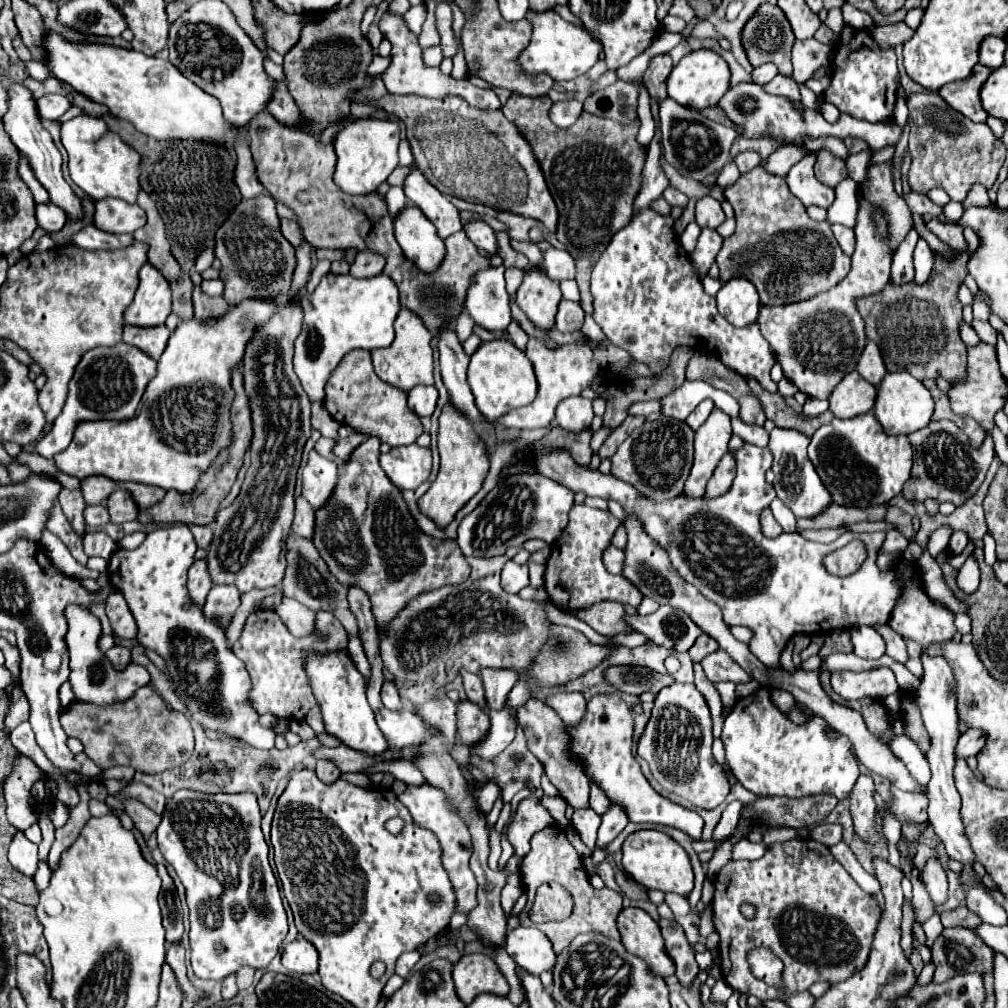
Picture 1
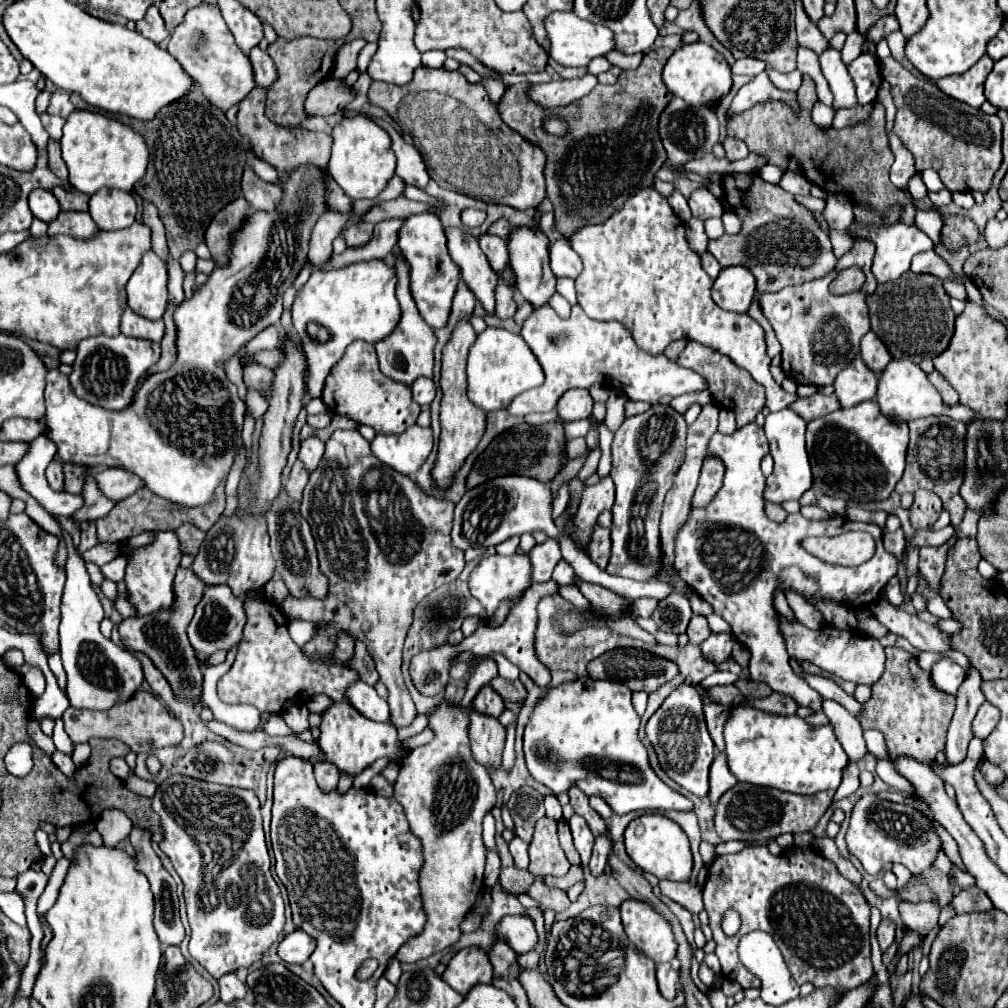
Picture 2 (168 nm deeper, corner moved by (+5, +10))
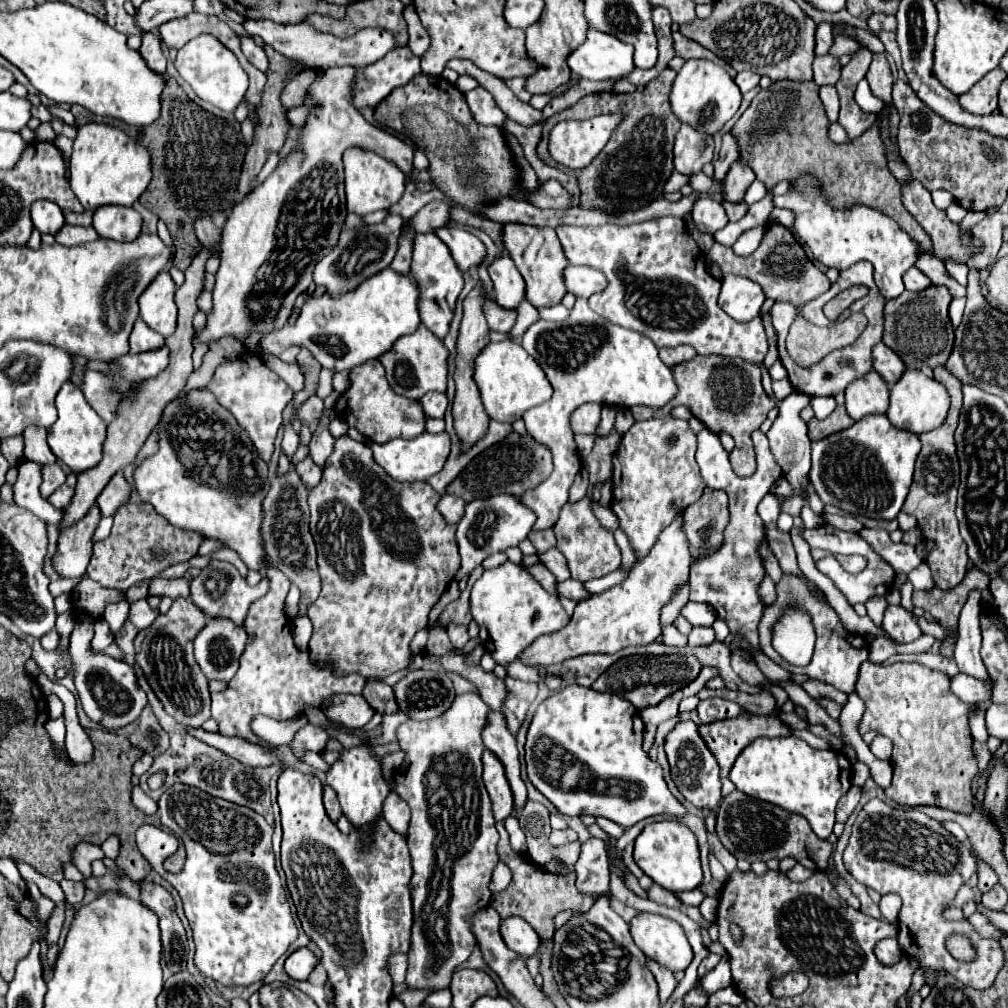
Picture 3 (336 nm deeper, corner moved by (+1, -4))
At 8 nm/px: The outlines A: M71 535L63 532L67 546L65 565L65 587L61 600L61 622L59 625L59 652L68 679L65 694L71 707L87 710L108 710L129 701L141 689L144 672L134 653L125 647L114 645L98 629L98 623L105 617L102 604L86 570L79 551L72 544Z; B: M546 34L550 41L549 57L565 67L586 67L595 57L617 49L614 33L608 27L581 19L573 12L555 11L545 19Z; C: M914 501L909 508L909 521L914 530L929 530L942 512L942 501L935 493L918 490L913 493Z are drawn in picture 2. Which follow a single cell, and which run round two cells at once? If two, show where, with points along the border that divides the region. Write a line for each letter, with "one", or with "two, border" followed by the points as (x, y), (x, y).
A: one
B: one
C: one

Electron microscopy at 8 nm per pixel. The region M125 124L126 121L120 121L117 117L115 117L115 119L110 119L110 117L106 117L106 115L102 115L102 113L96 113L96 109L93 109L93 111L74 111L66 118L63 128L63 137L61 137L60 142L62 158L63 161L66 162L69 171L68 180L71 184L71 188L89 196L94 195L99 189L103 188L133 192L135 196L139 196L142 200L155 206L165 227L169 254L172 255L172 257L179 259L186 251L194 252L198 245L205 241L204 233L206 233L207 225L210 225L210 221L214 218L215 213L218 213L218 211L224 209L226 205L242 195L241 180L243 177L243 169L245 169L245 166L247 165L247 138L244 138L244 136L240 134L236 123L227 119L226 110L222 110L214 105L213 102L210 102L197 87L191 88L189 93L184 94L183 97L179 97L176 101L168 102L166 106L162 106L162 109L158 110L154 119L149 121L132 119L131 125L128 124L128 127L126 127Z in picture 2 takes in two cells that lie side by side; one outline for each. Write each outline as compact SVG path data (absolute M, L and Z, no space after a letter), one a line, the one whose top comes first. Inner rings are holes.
M197 87L191 88L189 93L176 101L162 106L154 119L132 119L131 125L133 131L142 135L149 152L146 174L134 185L133 194L155 206L165 227L169 254L179 259L186 251L194 252L205 241L204 233L215 213L242 195L241 180L247 165L248 140L240 134L237 124L227 119L226 110L210 102Z
M74 111L66 118L61 137L61 154L69 171L71 188L86 195L99 189L113 188L133 192L134 185L146 174L149 152L140 133L126 121L110 119L93 111Z

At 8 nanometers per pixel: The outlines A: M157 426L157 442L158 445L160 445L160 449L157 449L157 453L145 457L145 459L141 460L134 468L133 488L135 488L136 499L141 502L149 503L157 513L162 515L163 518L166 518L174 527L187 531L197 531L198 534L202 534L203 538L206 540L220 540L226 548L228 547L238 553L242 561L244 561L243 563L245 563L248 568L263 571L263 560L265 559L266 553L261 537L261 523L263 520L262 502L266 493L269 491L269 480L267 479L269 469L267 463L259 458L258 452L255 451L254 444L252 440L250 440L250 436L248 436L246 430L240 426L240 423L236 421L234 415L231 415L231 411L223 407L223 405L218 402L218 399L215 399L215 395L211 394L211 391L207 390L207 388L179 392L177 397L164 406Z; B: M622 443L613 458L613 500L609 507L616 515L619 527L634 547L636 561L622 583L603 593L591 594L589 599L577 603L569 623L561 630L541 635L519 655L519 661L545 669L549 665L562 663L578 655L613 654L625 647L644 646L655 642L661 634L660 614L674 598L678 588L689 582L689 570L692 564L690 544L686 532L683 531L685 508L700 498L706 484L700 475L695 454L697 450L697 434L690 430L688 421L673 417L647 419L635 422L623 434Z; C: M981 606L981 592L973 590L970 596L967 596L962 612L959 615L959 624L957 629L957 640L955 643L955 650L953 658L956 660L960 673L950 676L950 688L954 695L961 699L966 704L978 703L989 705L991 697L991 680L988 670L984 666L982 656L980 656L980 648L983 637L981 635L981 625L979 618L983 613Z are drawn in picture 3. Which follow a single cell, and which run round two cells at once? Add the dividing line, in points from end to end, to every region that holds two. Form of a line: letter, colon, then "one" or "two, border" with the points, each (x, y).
A: one
B: two, border (683, 509), (680, 509), (673, 516), (659, 533), (655, 543), (635, 564)
C: two, border (960, 672), (970, 674), (990, 685)

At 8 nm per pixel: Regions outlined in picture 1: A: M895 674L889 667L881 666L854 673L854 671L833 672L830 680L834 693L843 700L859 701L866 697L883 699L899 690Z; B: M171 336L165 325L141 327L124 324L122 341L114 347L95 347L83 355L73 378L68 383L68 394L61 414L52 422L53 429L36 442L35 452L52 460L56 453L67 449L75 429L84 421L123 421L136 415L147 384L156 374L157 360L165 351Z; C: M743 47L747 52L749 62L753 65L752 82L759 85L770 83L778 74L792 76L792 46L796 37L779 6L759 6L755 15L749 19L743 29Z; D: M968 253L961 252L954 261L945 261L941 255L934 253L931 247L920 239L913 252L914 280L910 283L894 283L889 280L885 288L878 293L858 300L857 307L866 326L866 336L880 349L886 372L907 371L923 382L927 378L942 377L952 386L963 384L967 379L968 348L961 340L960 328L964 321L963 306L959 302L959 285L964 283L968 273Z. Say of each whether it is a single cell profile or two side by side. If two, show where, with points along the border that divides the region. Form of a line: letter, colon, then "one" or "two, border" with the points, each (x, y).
A: one
B: two, border (122, 341), (136, 346), (156, 360)
C: two, border (754, 68), (769, 61), (775, 65), (778, 73)
D: two, border (934, 253), (932, 269), (926, 280), (920, 284), (913, 280)

